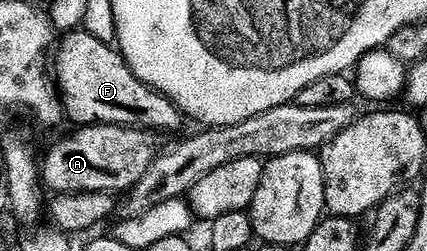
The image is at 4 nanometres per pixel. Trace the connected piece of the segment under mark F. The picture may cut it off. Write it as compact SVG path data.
M73 31L67 34L67 36L65 36L61 41L64 42L62 42L61 45L59 42L54 49L54 85L58 90L60 103L64 106L65 118L67 118L69 122L72 120L74 123L72 124L73 126L117 125L124 126L127 129L140 129L145 131L159 131L158 129L176 129L179 127L180 120L182 120L182 114L179 107L177 107L169 97L163 97L158 90L150 88L146 83L142 83L142 79L138 79L138 75L134 75L134 71L131 67L124 62L124 56L120 54L119 48L102 43L98 39L94 39L94 35L90 35L83 31Z

